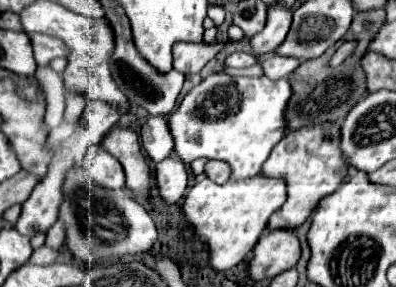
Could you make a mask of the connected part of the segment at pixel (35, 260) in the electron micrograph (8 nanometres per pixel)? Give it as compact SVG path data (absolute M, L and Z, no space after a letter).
M41 246L41 248L37 248L33 254L31 254L31 260L27 260L29 264L51 264L51 262L55 262L55 258L57 258L57 250L51 250L51 248L47 248L47 246Z

